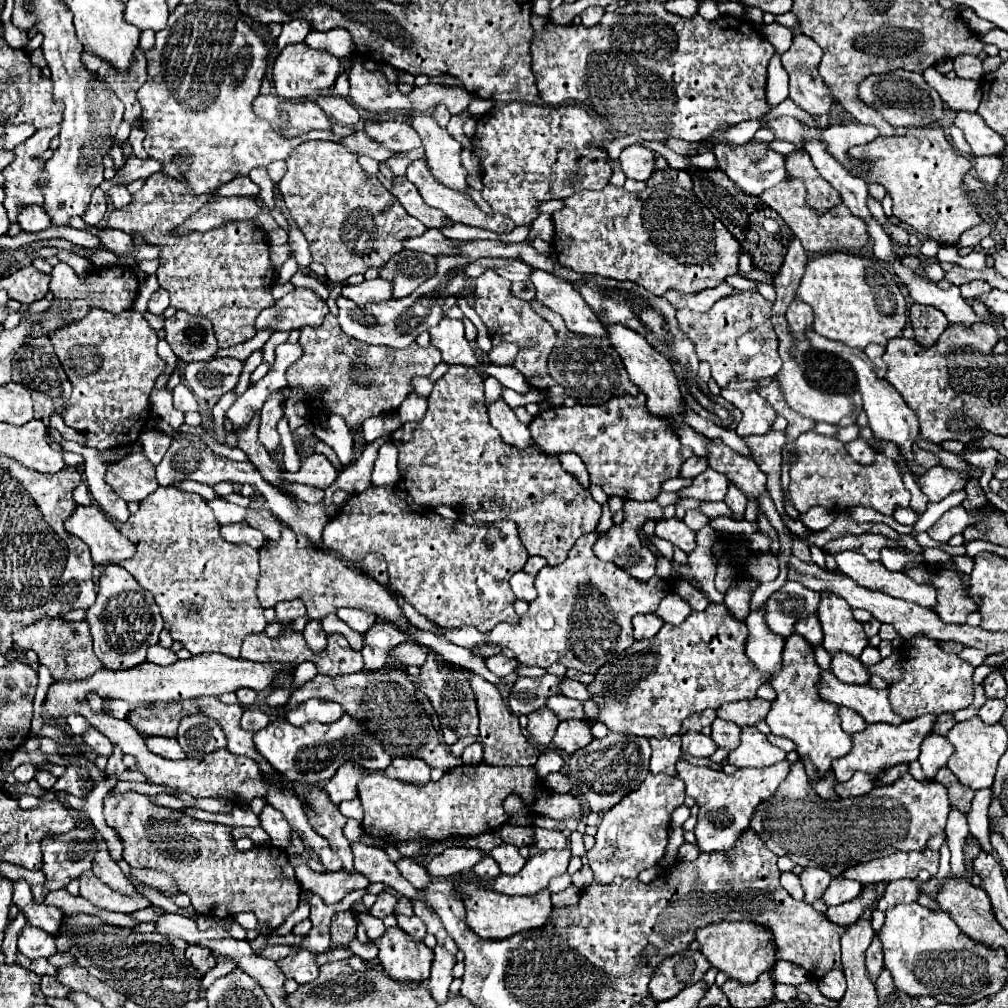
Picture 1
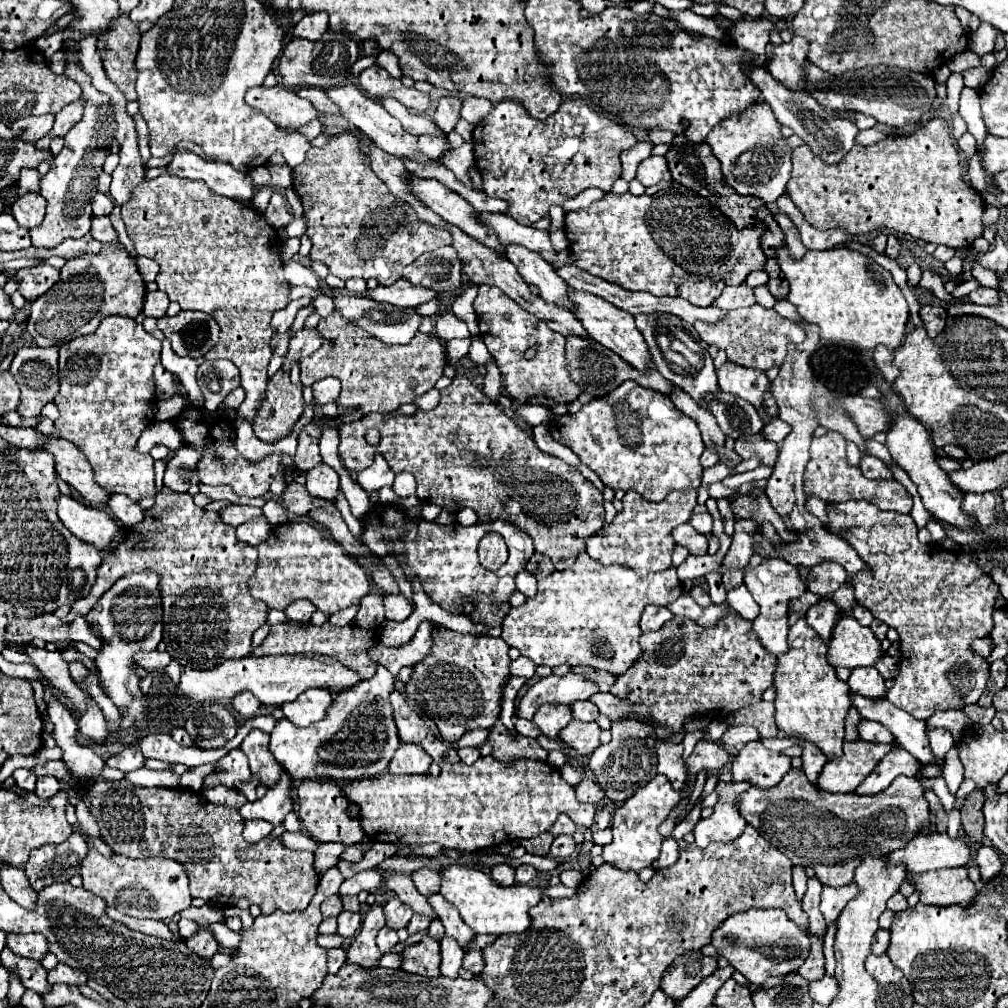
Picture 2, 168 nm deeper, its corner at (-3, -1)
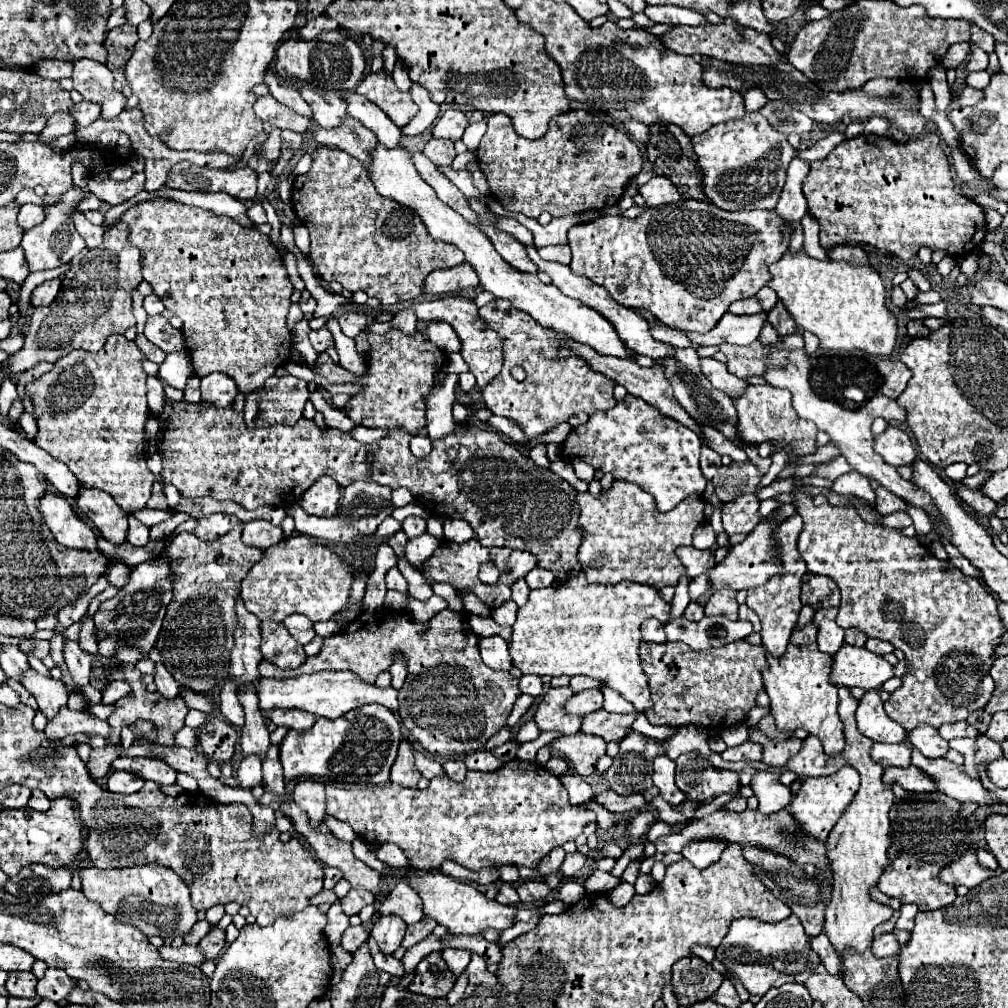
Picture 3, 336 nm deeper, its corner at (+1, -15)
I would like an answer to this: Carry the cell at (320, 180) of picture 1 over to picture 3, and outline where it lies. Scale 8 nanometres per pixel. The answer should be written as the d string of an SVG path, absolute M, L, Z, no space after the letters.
M319 147L313 151L313 167L293 181L291 205L297 219L311 233L309 261L317 277L323 281L339 281L347 291L365 291L369 297L377 297L381 305L417 299L421 295L421 283L429 271L447 269L465 261L465 255L461 255L457 247L433 239L413 211L379 195L361 163L341 149Z

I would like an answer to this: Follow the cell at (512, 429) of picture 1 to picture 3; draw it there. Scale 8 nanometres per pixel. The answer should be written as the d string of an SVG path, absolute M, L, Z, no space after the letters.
M445 297L445 299L435 299L435 301L411 301L409 309L417 315L419 321L429 321L429 319L441 319L445 323L449 323L455 333L459 335L463 347L461 347L461 355L469 365L469 371L477 377L477 387L483 389L489 381L493 381L493 377L501 371L501 339L499 335L489 329L485 325L485 321L477 315L477 307L471 299L465 297Z

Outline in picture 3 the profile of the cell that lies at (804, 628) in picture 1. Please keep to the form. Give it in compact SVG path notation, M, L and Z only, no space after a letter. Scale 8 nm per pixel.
M821 609L813 617L813 625L817 627L817 645L823 653L829 655L835 655L845 639L845 629L837 627L835 617L837 609Z

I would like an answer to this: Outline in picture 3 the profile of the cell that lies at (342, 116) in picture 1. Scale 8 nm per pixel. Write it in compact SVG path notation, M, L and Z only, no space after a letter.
M271 69L265 75L265 85L269 87L271 95L275 95L283 105L287 105L289 109L293 109L295 113L303 115L303 117L313 117L311 107L305 103L305 99L301 97L299 91L293 91L293 85L287 85L287 81L281 81L281 77L277 77Z

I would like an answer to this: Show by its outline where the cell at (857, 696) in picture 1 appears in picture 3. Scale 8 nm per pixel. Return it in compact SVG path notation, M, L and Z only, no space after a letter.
M903 739L901 745L911 749L911 763L935 781L939 793L949 795L957 801L973 801L977 805L993 805L999 801L999 799L993 799L993 795L985 791L979 779L971 779L963 775L961 767L949 763L947 759L929 759L921 755L921 751L917 751L917 747L909 743L909 739Z

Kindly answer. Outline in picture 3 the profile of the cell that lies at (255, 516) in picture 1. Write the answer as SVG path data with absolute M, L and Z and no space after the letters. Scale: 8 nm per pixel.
M209 515L199 519L199 525L195 527L199 539L205 541L213 541L213 539L221 539L225 533L229 533L233 527L237 527L239 523L243 523L241 519L233 517L233 515Z

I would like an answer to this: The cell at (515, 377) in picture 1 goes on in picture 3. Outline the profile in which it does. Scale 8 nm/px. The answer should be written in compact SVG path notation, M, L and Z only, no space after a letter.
M431 321L427 325L427 339L437 345L441 351L451 353L451 351L461 351L461 341L453 327L445 321Z

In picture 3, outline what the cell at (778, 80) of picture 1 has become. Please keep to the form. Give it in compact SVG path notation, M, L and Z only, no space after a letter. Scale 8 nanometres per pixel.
M745 113L741 119L713 125L705 133L695 135L691 141L699 157L699 169L705 175L705 195L713 205L727 211L771 211L777 205L795 149L787 143L785 135L777 133L769 125L765 117L759 113Z

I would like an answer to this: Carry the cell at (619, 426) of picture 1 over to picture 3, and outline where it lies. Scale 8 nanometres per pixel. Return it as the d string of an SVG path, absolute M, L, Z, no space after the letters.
M627 393L625 399L617 401L617 405L609 411L595 411L593 415L589 415L589 421L585 425L579 425L575 429L571 429L571 433L567 435L565 443L561 445L561 459L567 463L573 461L585 461L591 467L595 467L597 471L601 471L603 475L613 475L615 481L629 481L639 485L643 491L647 491L649 495L653 495L657 511L665 513L669 509L673 509L679 501L691 497L691 495L703 495L707 479L701 475L701 469L697 467L699 463L699 445L701 437L683 427L681 423L663 417L655 407L651 407L649 403L645 403L643 399Z

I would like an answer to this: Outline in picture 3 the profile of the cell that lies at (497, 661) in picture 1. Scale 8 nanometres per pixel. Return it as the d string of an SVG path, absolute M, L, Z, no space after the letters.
M523 675L519 681L519 689L521 693L527 693L527 695L541 695L541 689L543 689L543 683L537 675Z

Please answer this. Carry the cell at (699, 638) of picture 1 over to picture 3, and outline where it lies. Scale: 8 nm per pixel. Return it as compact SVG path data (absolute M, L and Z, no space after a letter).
M745 639L727 643L725 647L711 649L711 651L693 651L685 643L641 643L639 647L641 667L649 679L649 691L653 707L645 717L651 725L697 725L705 729L723 729L739 725L745 721L751 707L755 707L755 697L763 691L763 677L761 671L767 667L767 653L761 645L751 645Z

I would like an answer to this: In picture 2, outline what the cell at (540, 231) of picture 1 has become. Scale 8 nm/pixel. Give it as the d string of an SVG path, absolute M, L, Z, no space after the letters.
M559 205L549 207L549 215L551 215L551 227L549 227L549 231L561 229L561 227L563 227L563 221L565 221L565 211L563 211L563 207L559 207Z

